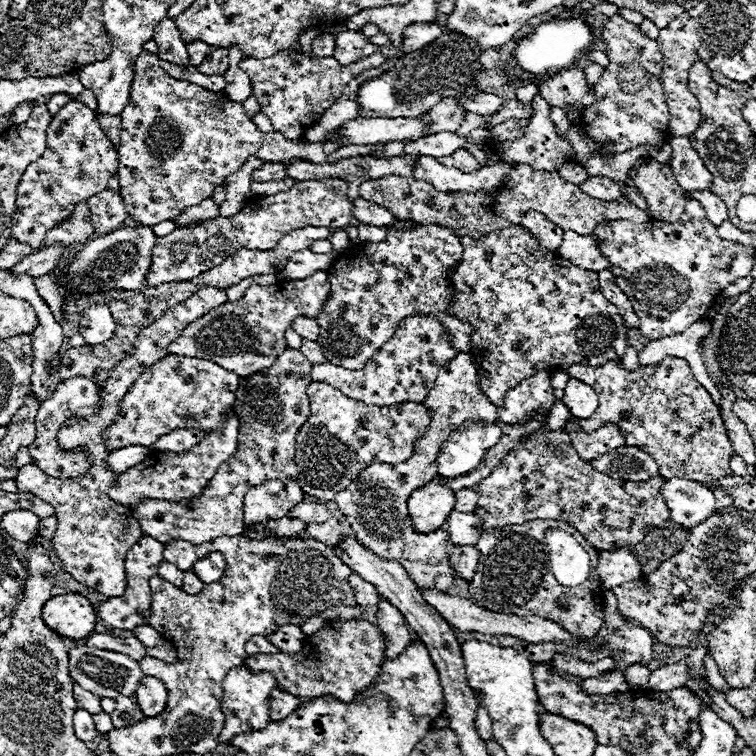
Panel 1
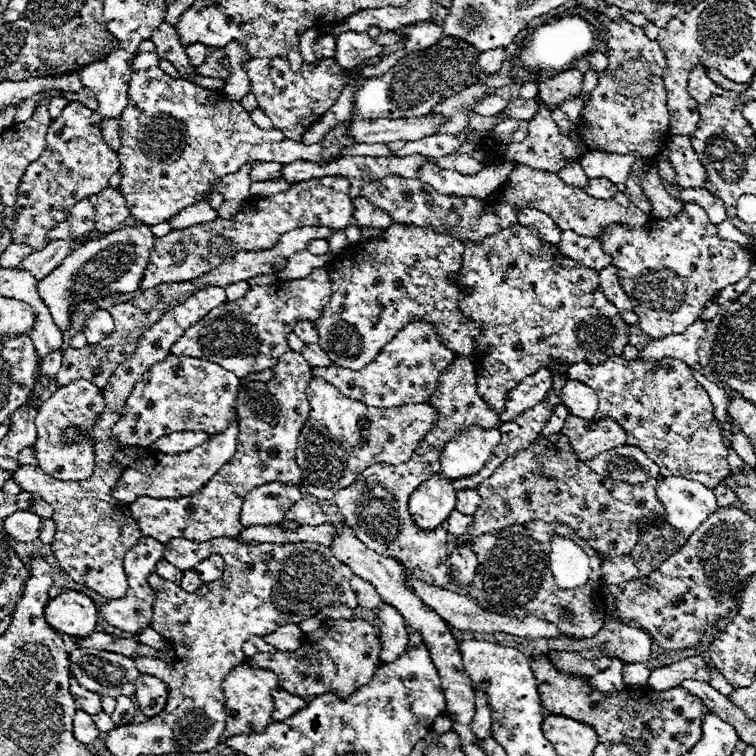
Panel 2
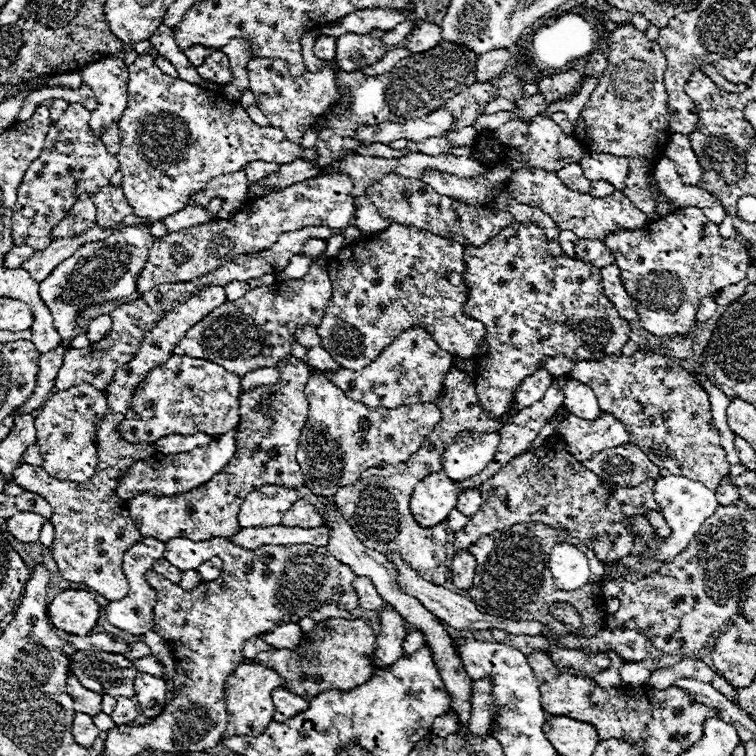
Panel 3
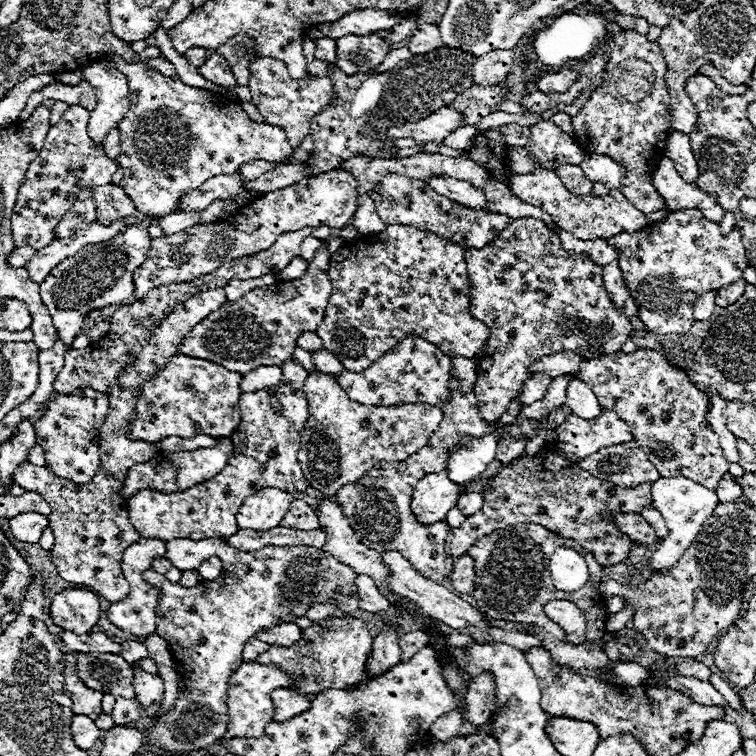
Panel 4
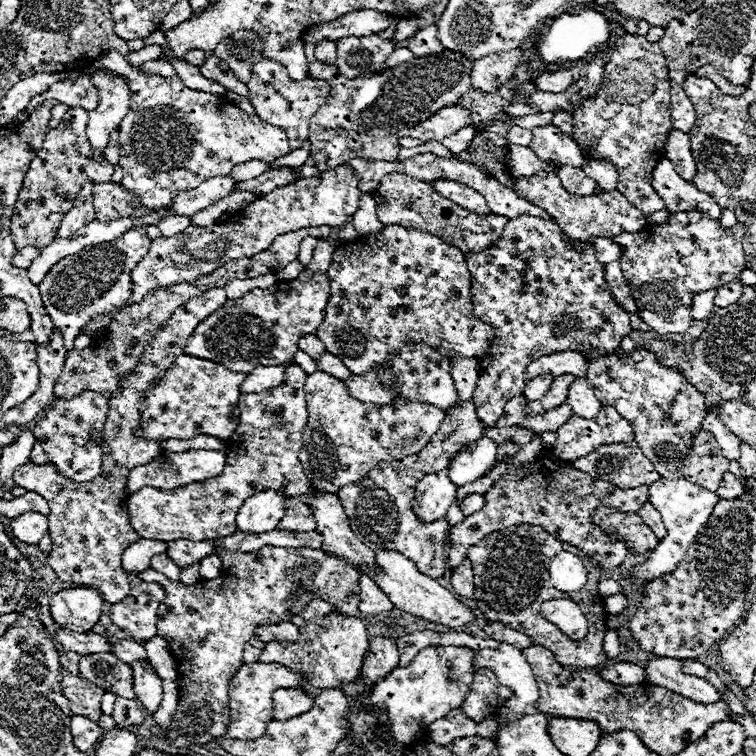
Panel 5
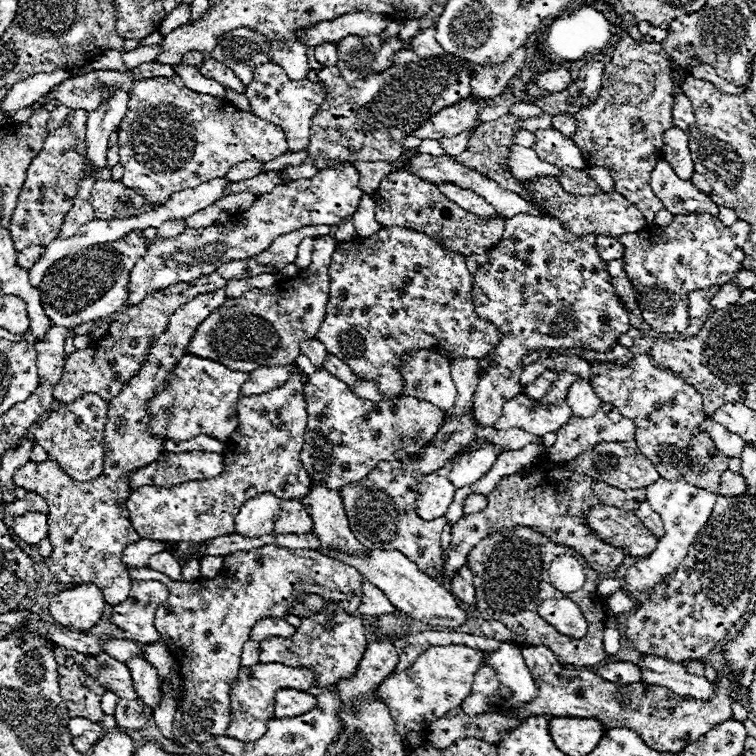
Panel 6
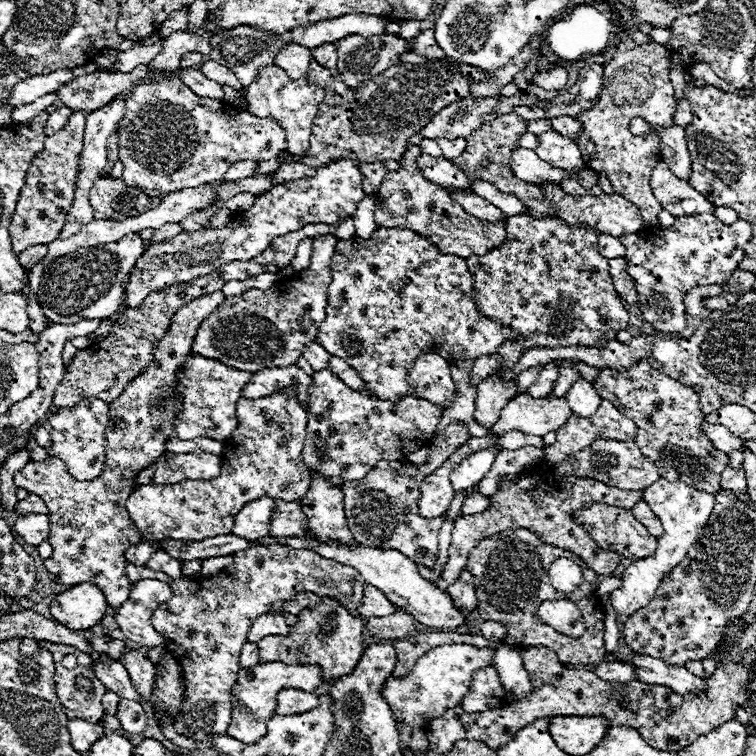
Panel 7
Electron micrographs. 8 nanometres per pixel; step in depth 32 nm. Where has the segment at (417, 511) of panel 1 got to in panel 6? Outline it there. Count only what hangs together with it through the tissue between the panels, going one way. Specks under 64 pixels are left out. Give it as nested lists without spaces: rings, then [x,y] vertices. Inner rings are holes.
[[[458,454],[452,456],[452,460],[440,472],[426,476],[418,484],[420,500],[416,500],[416,510],[422,520],[436,520],[436,518],[444,516],[450,502],[454,500],[456,488],[452,488],[452,482],[448,480],[448,472],[452,470],[452,462],[456,458],[458,458]]]

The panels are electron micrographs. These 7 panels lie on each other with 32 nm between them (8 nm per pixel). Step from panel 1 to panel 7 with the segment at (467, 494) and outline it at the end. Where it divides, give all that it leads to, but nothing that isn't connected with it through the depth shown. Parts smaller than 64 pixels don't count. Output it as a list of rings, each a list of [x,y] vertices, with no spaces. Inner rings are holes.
[[[470,494],[462,504],[462,514],[478,514],[488,508],[488,498],[482,494]]]

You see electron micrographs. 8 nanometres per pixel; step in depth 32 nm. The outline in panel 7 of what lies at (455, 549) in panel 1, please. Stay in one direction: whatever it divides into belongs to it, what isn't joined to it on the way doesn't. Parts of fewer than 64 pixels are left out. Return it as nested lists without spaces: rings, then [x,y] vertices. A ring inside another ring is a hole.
[[[464,568],[464,572],[458,576],[458,580],[454,584],[450,584],[448,588],[454,604],[462,610],[476,610],[478,608],[478,600],[476,600],[476,588],[472,584],[472,576],[470,572]]]

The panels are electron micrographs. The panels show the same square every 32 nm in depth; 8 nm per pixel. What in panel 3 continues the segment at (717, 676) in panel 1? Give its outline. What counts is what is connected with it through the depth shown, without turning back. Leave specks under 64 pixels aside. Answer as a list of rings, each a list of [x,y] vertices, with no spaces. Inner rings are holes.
[[[714,674],[711,680],[712,686],[723,694],[734,705],[738,706],[736,702],[736,694],[734,688],[727,682],[727,680],[719,674]]]

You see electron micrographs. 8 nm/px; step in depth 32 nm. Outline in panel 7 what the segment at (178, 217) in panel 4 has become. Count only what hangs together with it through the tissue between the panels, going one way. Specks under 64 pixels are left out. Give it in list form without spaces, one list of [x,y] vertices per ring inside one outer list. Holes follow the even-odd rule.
[[[178,222],[178,224],[164,224],[162,228],[158,228],[158,230],[154,232],[154,238],[146,242],[146,248],[148,248],[150,244],[158,242],[158,240],[170,240],[172,236],[176,236],[176,234],[180,234],[180,232],[182,232],[182,224],[180,224],[180,222]]]

